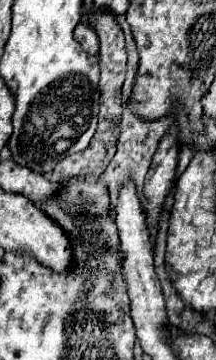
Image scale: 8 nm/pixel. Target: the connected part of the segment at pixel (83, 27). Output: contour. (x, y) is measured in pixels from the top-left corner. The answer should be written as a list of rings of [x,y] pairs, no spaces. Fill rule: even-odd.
[[[82,21],[78,23],[78,27],[74,29],[74,39],[80,43],[80,47],[88,53],[88,55],[96,55],[98,53],[98,37],[94,33],[94,29]]]

